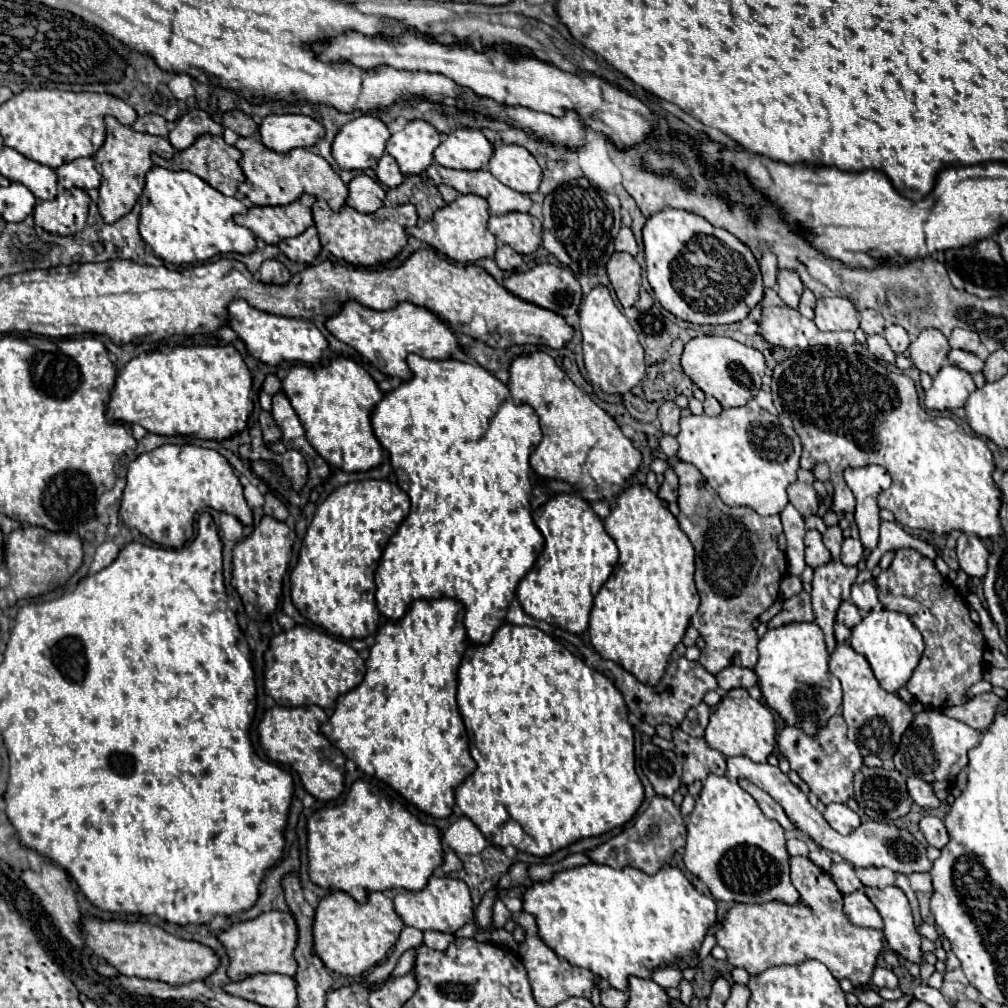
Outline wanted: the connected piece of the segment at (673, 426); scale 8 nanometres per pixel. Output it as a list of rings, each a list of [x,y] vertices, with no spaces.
[[[664,402],[658,408],[658,420],[662,424],[662,432],[668,436],[678,436],[680,432],[680,408],[674,402]]]

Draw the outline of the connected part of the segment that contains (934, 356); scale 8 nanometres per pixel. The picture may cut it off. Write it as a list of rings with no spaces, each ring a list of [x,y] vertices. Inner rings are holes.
[[[934,328],[922,330],[920,336],[910,344],[910,358],[914,366],[920,372],[928,372],[930,376],[936,376],[942,364],[946,362],[950,352],[948,338]]]

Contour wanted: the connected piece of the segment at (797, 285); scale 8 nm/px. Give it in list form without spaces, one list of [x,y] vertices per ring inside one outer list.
[[[780,270],[778,272],[778,294],[790,308],[798,308],[804,284],[796,270]]]

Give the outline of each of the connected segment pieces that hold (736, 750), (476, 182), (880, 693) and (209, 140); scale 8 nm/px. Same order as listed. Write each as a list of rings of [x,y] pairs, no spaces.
[[[732,688],[712,708],[704,740],[724,756],[746,756],[752,762],[766,762],[776,746],[776,720],[772,710],[754,700],[748,690]]]
[[[430,164],[426,170],[428,176],[440,184],[448,184],[456,188],[460,194],[478,194],[488,202],[490,214],[506,214],[506,212],[530,212],[532,200],[528,194],[516,192],[496,180],[488,170],[452,170],[440,164]]]
[[[838,644],[830,656],[830,674],[834,674],[842,682],[844,702],[842,702],[842,716],[848,724],[848,738],[858,744],[860,754],[868,756],[874,754],[880,760],[892,760],[894,752],[898,750],[900,738],[914,720],[910,706],[900,700],[896,694],[890,694],[880,688],[878,680],[874,680],[874,672],[870,672],[870,664],[858,656],[850,648],[850,644]]]
[[[202,134],[196,142],[178,152],[178,168],[194,172],[202,180],[206,180],[212,188],[226,196],[236,196],[238,186],[244,182],[244,174],[238,166],[240,152],[236,146],[228,146],[222,136]]]

